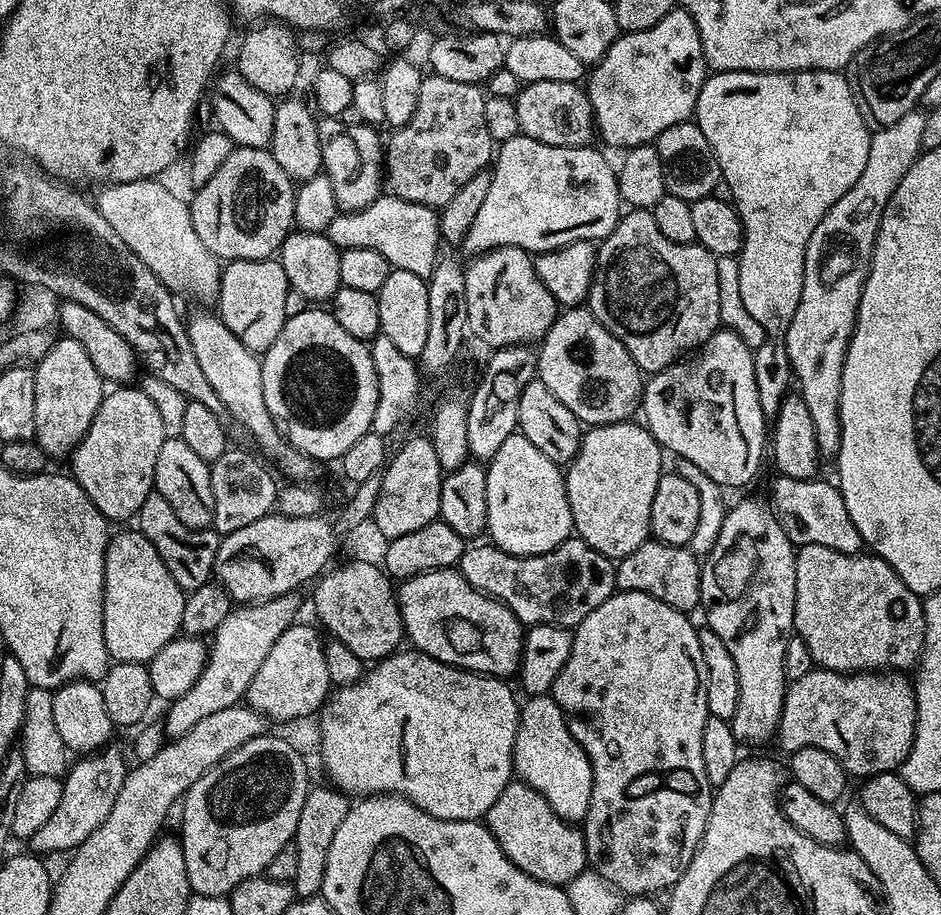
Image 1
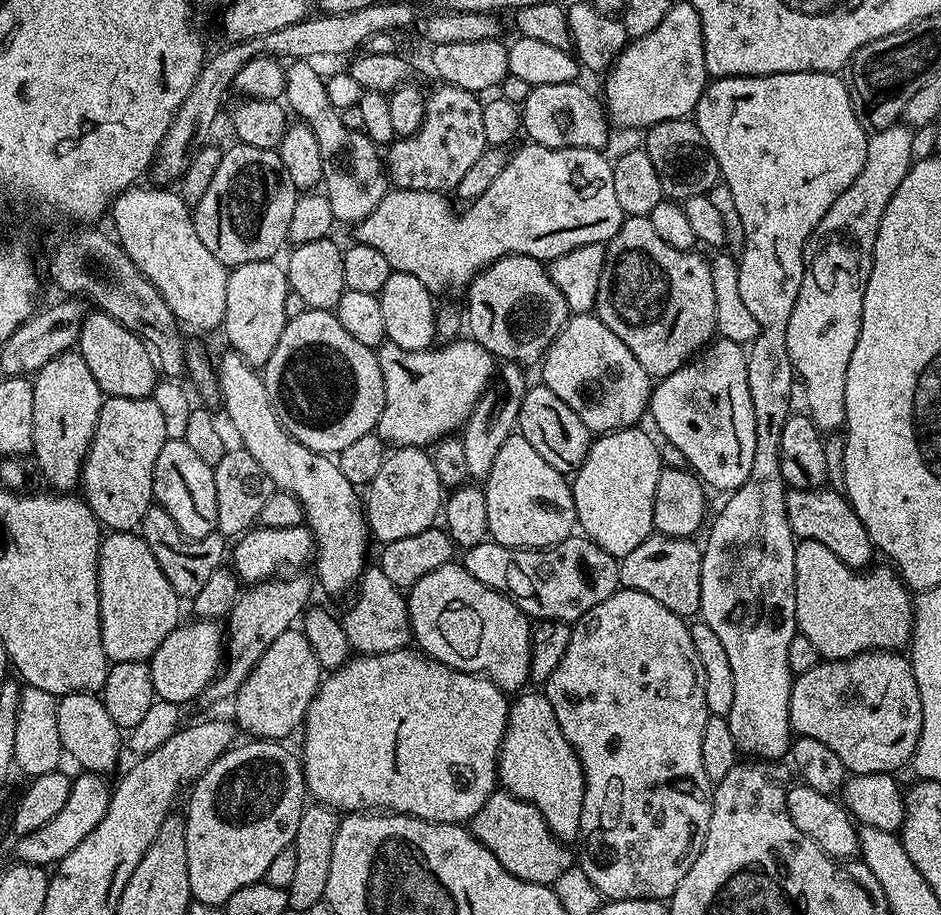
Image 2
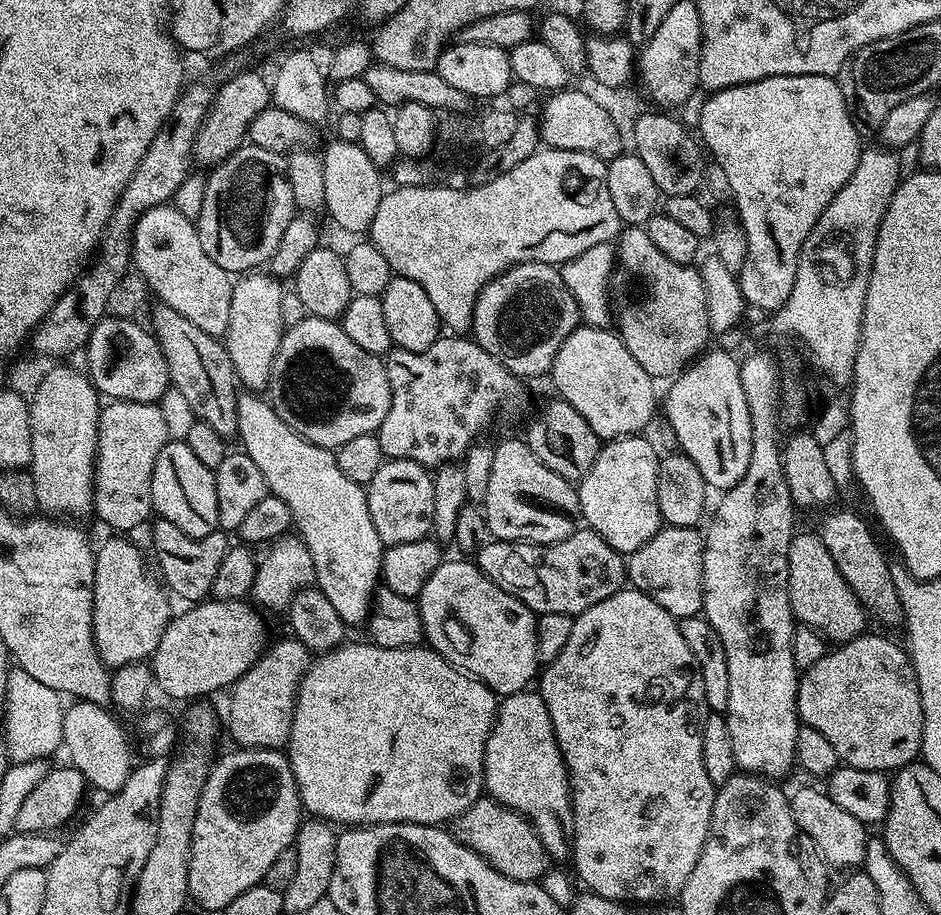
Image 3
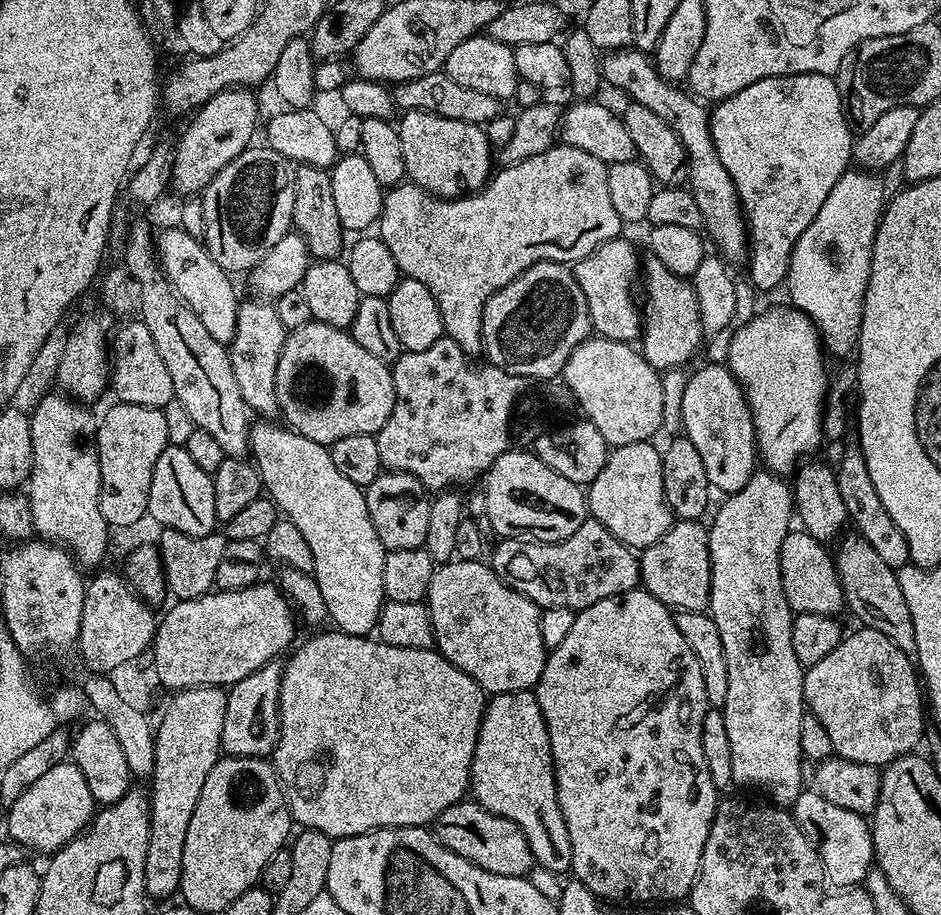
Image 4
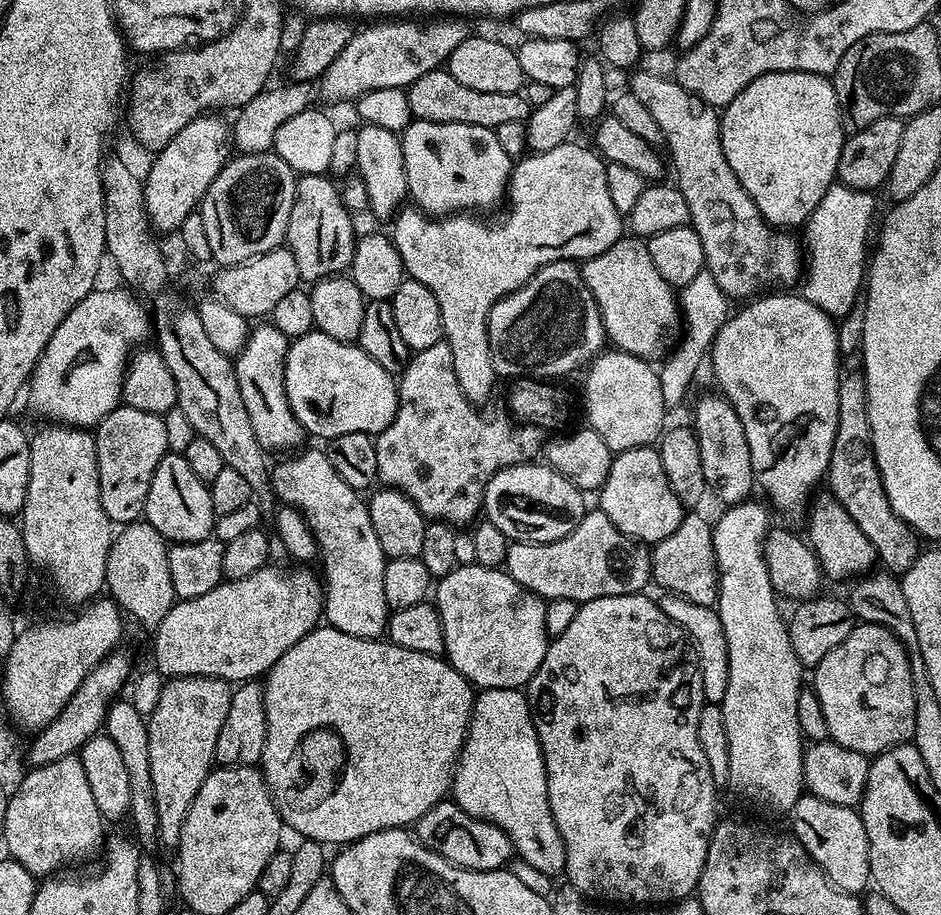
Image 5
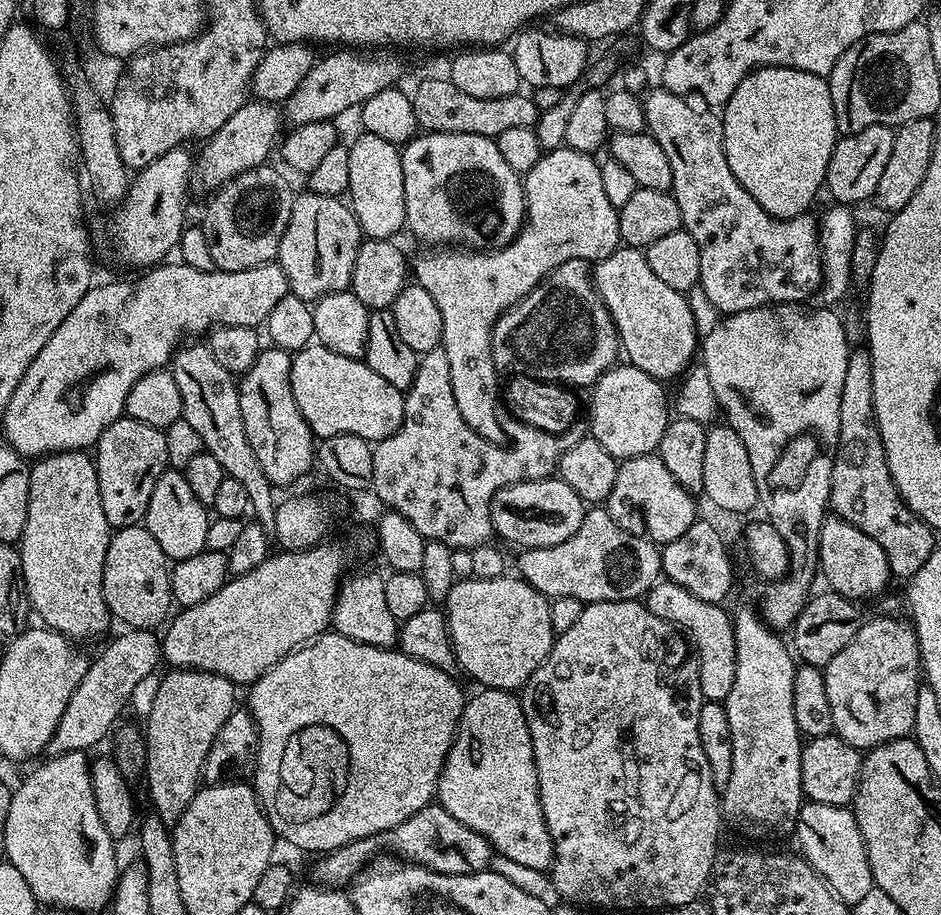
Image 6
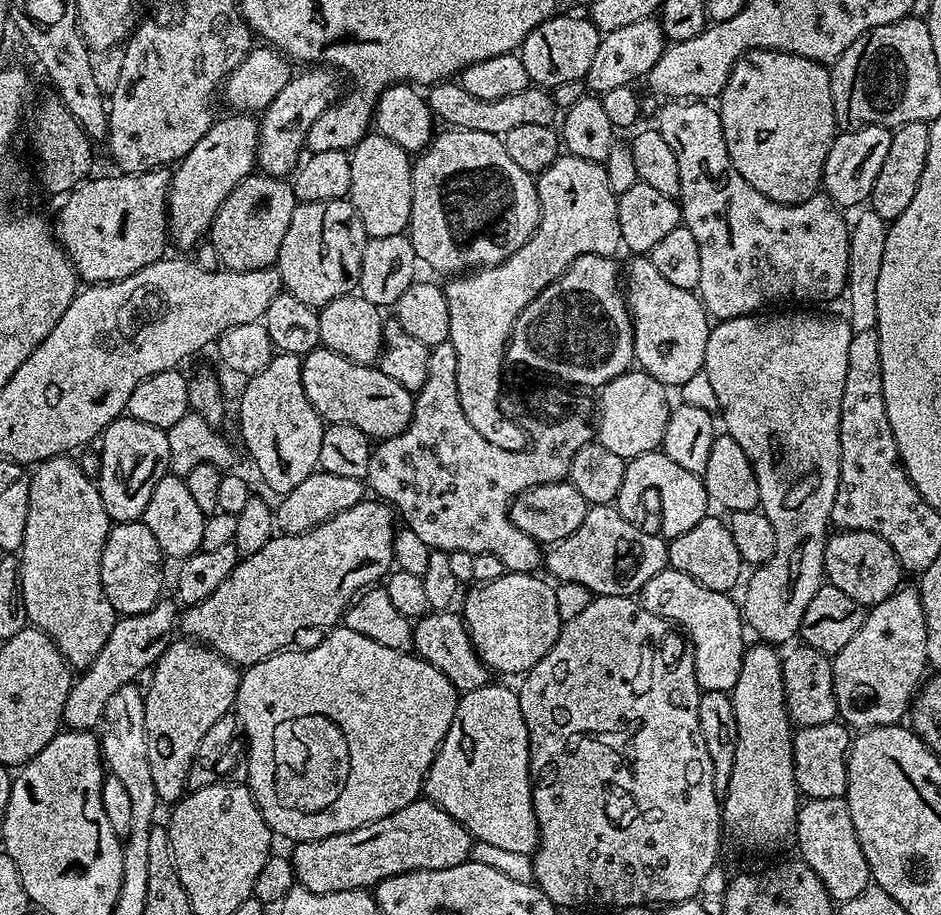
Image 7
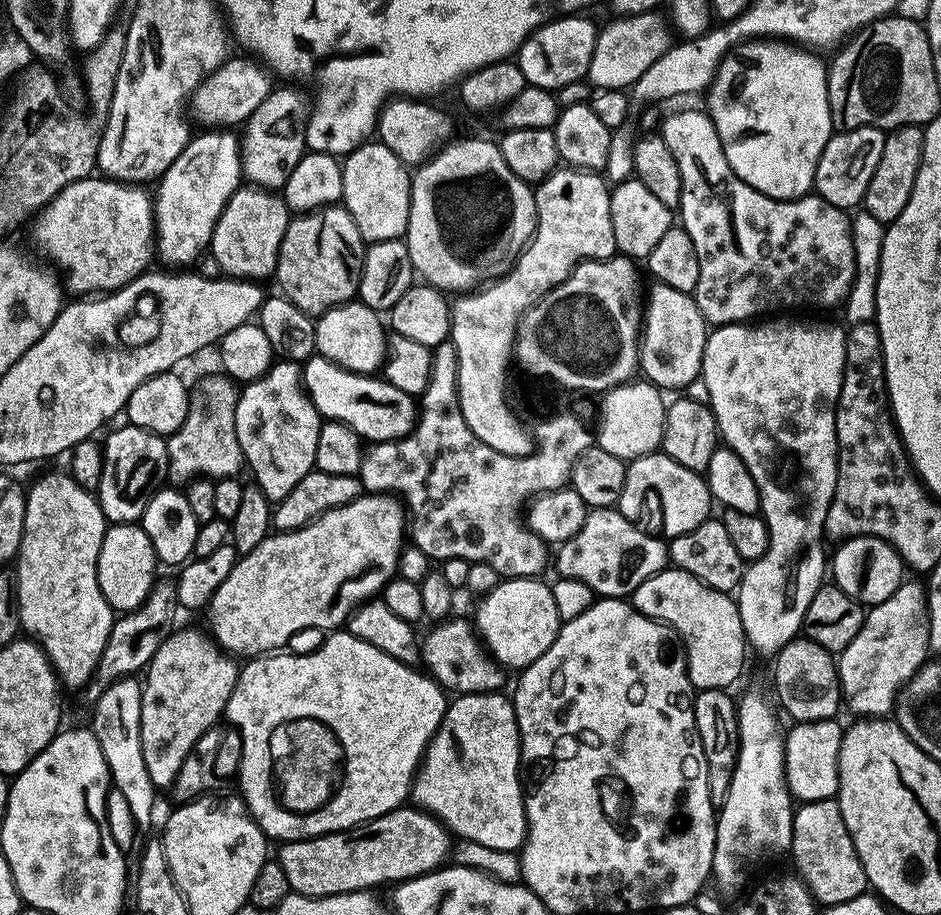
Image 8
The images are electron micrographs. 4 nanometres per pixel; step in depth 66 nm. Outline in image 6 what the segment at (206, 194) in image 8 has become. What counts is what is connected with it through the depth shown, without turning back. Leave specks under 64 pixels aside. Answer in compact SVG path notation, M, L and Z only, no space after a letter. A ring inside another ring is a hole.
M263 98L249 99L230 118L226 118L218 131L203 141L204 149L200 156L198 152L194 160L195 179L200 179L208 190L215 190L238 174L265 163L272 152L272 146L277 145L276 131L280 128L280 120L282 124L282 112L275 103Z

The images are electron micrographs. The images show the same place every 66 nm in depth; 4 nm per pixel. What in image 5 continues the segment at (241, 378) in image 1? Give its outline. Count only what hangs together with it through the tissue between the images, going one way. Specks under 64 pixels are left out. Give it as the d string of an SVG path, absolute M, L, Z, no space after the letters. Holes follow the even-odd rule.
M316 448L310 449L309 452L304 451L305 450L300 450L295 454L289 455L287 458L284 458L289 458L289 460L284 460L281 464L273 463L270 468L270 479L272 481L272 491L275 492L277 501L279 501L281 505L297 508L306 518L306 522L310 526L310 530L316 539L318 560L319 563L324 563L324 572L322 571L322 587L324 589L323 619L327 621L331 627L342 630L342 634L354 634L354 638L366 638L367 640L381 639L388 631L388 617L390 615L390 609L386 602L386 593L384 593L382 587L382 574L384 573L386 557L382 550L382 545L378 543L378 534L374 534L374 526L370 522L370 514L368 513L365 497L361 495L357 489L351 488L346 482L342 482L342 477L338 474L338 470L334 470L334 466L330 466L330 458L328 457L327 451L320 449L319 452Z

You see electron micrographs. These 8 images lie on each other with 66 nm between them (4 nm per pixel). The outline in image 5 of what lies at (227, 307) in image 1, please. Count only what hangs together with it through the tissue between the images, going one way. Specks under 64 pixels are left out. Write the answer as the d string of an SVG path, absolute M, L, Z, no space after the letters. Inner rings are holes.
M260 322L248 334L246 346L234 358L238 390L242 390L242 402L246 402L246 414L250 414L250 426L254 426L254 438L269 453L296 450L306 440L304 428L294 418L290 402L286 398L286 354L289 337L282 334L270 322Z

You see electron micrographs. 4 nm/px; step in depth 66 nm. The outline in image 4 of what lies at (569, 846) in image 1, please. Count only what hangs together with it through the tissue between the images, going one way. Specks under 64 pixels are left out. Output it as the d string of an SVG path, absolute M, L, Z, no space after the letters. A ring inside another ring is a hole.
M471 798L460 800L454 806L442 810L434 822L434 835L436 841L466 858L474 866L482 866L482 870L490 870L490 874L503 876L523 876L534 867L530 842L526 842L526 834L518 830L510 818L502 818Z

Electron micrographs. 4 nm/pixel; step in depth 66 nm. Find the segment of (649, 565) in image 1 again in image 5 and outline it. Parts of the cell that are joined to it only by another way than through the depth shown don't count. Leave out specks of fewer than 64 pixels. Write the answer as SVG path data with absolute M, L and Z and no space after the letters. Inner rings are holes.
M686 514L682 518L682 522L678 526L678 530L674 530L674 534L670 534L670 538L662 538L651 549L652 557L652 580L660 583L664 587L665 593L673 596L681 596L690 602L698 602L698 606L713 607L716 602L716 595L720 589L720 571L716 565L716 554L714 552L714 534L712 533L713 525L708 524L708 520L704 516L696 516L700 514Z

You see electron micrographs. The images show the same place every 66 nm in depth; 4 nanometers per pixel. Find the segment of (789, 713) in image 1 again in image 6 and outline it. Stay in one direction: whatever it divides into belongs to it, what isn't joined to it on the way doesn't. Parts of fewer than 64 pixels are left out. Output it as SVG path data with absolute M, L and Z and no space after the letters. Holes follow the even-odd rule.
M892 614L865 619L858 634L850 638L850 646L834 654L822 669L835 735L861 750L907 737L915 726L915 704L922 683L920 647L911 623L896 619L900 618Z

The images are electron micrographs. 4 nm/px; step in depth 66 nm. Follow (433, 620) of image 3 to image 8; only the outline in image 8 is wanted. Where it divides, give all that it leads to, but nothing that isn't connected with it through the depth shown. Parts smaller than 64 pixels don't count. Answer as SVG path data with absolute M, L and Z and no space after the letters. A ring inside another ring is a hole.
M504 578L493 592L483 597L476 612L475 627L488 650L507 669L523 670L532 665L560 633L561 619L554 606L551 587L540 578Z

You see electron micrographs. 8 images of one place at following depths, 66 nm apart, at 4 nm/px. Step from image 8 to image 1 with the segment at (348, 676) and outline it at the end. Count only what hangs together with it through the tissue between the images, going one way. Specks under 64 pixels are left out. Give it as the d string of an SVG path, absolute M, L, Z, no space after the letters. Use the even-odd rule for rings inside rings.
M397 650L385 660L373 663L364 675L351 684L349 688L336 688L329 695L320 719L320 756L324 759L324 772L331 783L341 792L352 798L366 796L382 796L395 794L405 796L414 806L426 810L439 820L480 820L494 806L498 794L506 790L506 786L514 778L512 759L514 758L514 744L520 725L521 705L516 704L516 696L512 693L511 683L495 676L486 676L478 672L468 672L464 668L455 668L446 662L438 662L438 658L430 658L425 652L415 650Z

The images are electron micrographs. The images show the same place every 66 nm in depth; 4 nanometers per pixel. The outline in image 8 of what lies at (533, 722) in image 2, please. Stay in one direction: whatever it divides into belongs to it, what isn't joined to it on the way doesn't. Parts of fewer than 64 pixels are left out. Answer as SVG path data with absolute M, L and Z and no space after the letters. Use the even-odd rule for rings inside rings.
M469 692L455 698L457 700L453 699L444 712L412 778L411 803L420 811L435 816L453 837L461 836L461 841L515 853L526 834L515 703L500 692Z

